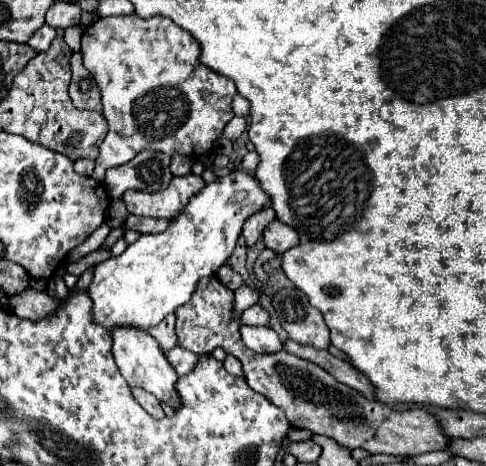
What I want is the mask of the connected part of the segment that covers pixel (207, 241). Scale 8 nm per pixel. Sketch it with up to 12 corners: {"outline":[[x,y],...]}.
{"outline":[[207,182],[165,232],[95,266],[95,322],[145,330],[233,254],[269,194]]}

